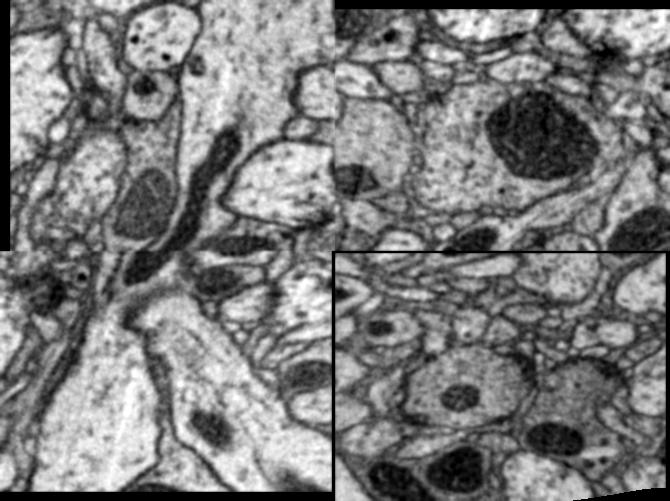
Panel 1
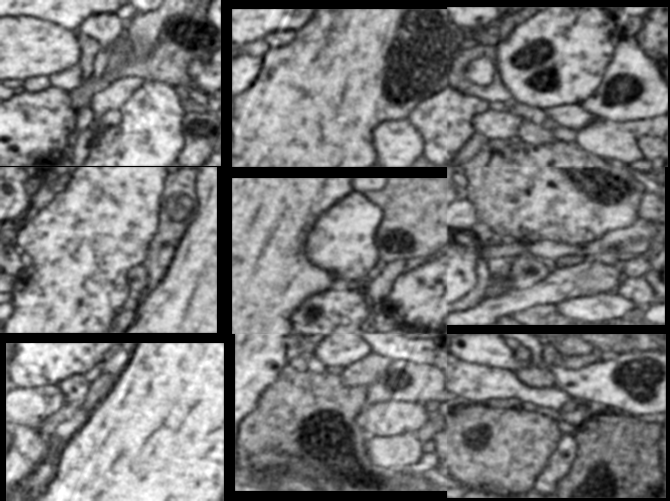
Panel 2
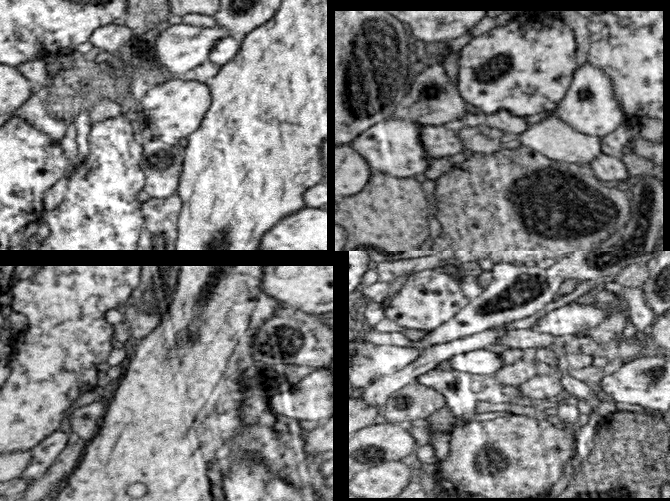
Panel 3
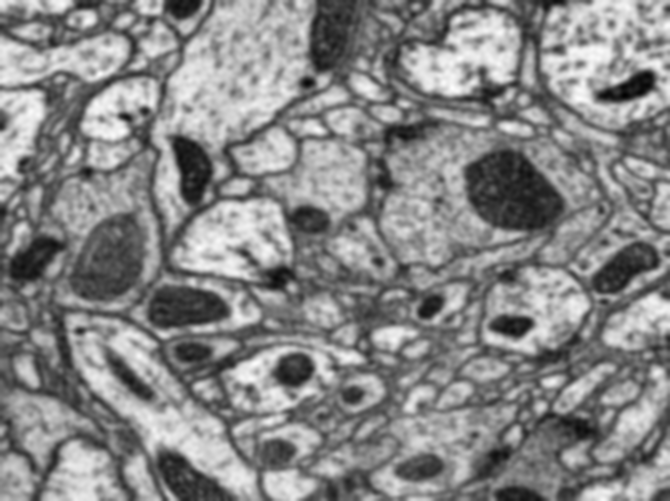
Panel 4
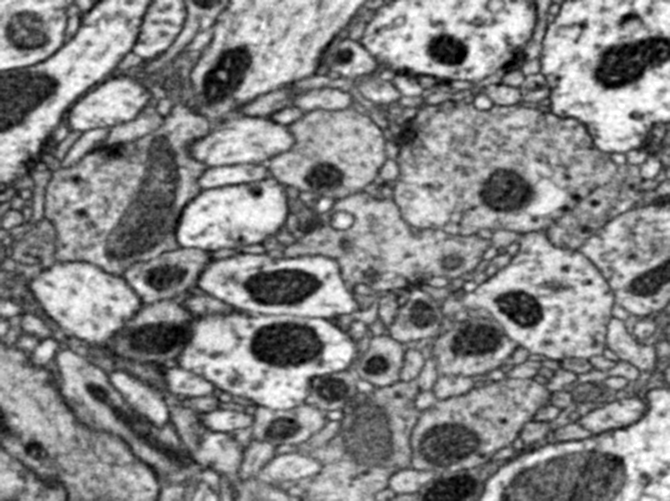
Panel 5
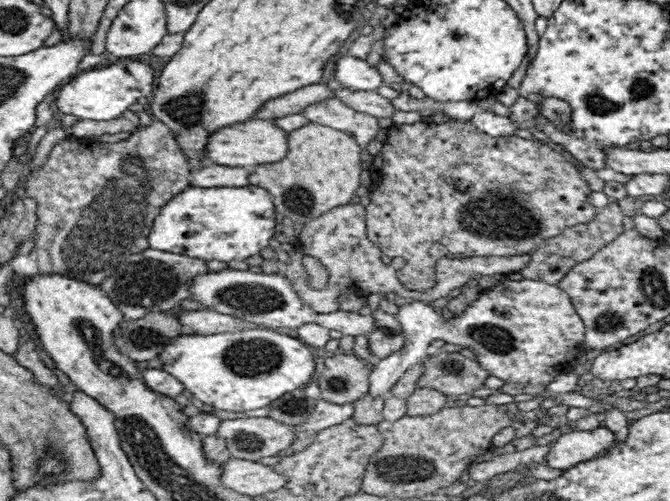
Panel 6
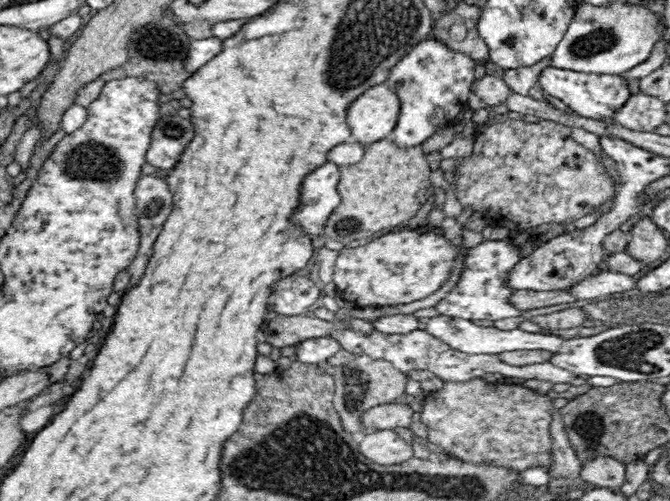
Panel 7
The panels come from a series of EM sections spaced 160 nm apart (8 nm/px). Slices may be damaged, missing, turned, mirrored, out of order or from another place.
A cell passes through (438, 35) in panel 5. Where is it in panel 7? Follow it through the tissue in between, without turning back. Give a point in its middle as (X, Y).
(523, 19)

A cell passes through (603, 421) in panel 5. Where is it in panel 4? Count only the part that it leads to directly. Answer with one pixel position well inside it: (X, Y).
(632, 425)

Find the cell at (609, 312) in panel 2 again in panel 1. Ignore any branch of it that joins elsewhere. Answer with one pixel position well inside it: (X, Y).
(504, 265)

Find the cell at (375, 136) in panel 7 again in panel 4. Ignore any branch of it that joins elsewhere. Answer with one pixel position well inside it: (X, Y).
(272, 151)

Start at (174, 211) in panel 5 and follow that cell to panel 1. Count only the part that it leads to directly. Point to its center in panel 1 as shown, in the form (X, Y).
(146, 191)

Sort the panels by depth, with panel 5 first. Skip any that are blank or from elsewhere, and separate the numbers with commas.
5, 6, 4, 1, 3, 2, 7

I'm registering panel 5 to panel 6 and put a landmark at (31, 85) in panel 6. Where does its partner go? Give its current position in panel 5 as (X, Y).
(57, 93)

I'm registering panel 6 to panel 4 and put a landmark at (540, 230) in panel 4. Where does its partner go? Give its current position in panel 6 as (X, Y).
(539, 242)

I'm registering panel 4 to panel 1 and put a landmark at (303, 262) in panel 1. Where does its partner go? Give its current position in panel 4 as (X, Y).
(290, 338)

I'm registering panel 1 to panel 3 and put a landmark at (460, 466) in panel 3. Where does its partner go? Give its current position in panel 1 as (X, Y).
(429, 393)

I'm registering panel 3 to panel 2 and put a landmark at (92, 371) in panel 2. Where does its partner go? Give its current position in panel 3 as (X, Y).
(78, 418)

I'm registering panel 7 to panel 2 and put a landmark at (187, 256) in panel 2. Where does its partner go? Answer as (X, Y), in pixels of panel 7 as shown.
(158, 254)

